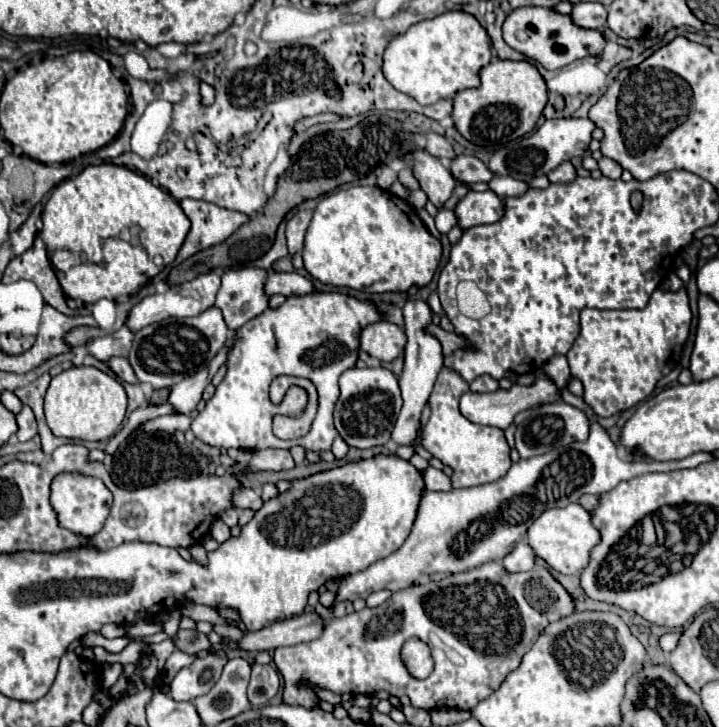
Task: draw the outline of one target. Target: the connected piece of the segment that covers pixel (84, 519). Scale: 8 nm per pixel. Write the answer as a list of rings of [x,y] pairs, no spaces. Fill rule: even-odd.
[[[60,474],[52,482],[50,502],[58,514],[60,526],[70,528],[82,536],[92,536],[102,528],[108,516],[108,508],[112,504],[112,492],[98,478],[88,478],[80,474]]]

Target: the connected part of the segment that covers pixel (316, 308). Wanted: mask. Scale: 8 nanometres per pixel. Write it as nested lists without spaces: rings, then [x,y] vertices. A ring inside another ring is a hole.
[[[314,292],[306,296],[290,296],[280,308],[268,308],[248,324],[244,324],[240,330],[236,330],[232,336],[236,336],[236,344],[232,344],[232,352],[228,352],[226,360],[226,376],[216,386],[216,394],[206,402],[206,408],[192,420],[192,432],[198,440],[218,446],[218,448],[244,448],[244,450],[264,450],[264,448],[292,448],[292,446],[304,446],[306,450],[322,452],[330,450],[334,438],[338,436],[334,426],[334,404],[338,400],[338,376],[356,366],[358,350],[360,350],[360,332],[368,324],[380,322],[382,314],[372,302],[356,300],[348,294],[340,292]],[[280,374],[296,374],[312,380],[312,384],[318,390],[320,406],[316,420],[310,428],[310,432],[296,440],[280,440],[272,432],[272,418],[274,418],[274,404],[268,398],[268,386],[270,382]]]

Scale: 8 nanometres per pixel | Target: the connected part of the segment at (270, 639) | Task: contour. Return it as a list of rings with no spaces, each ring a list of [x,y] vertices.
[[[304,612],[288,620],[272,622],[258,632],[246,632],[240,640],[242,650],[274,650],[278,646],[292,646],[320,638],[326,620],[320,620],[316,612]]]

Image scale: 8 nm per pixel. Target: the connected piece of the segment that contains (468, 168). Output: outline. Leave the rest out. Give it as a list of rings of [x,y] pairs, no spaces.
[[[456,156],[452,162],[452,174],[456,180],[474,184],[474,182],[490,182],[496,174],[474,156]]]

